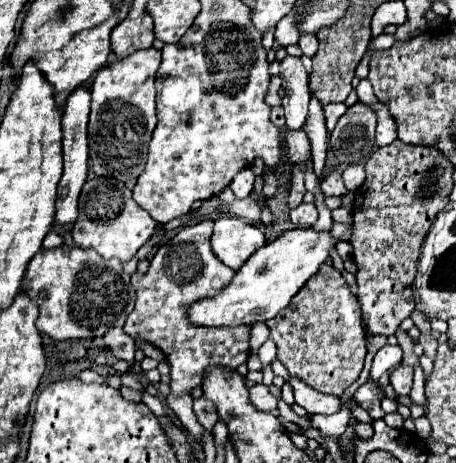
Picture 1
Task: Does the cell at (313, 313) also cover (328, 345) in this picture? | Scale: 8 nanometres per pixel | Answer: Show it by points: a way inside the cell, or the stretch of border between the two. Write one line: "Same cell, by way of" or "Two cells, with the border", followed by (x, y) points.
Same cell, by way of (320, 339)

